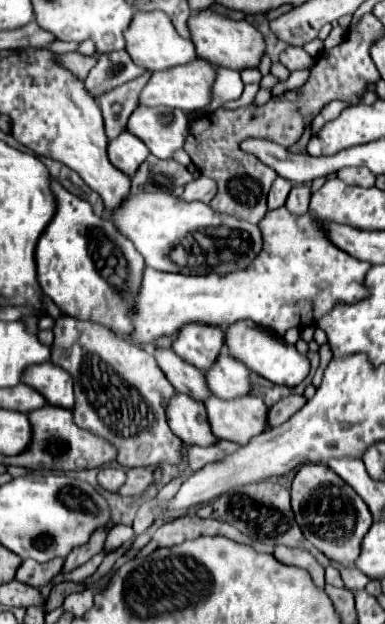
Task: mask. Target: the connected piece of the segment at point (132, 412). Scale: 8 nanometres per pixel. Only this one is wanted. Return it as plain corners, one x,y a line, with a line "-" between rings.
59,317
49,361
73,377
75,405
71,409
77,427
107,439
117,449
117,463
123,467
181,465
183,441
169,429
165,407
175,395
173,385
157,365
153,353
133,345
111,329

